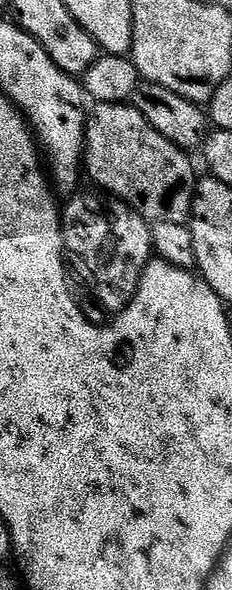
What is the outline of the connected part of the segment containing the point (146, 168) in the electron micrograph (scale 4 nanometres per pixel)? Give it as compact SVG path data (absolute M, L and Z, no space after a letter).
M134 104L94 106L86 114L85 173L96 181L104 194L118 197L120 201L136 209L149 223L181 223L187 225L191 219L191 208L195 202L197 176L186 152L165 135L161 135L147 122L145 115L135 109Z

